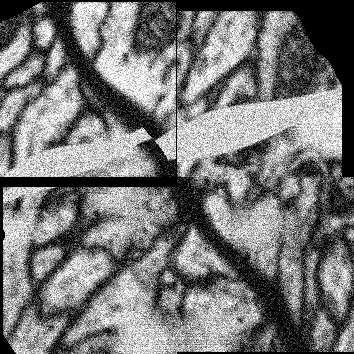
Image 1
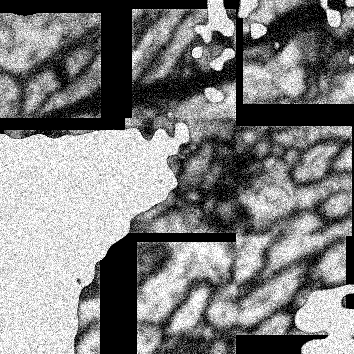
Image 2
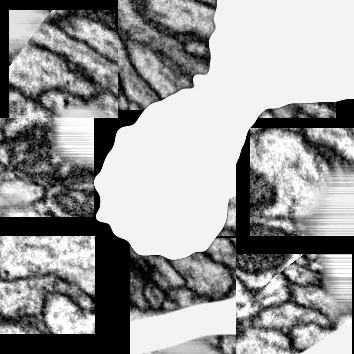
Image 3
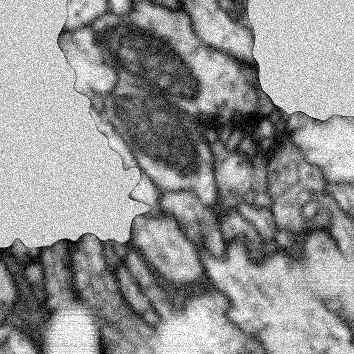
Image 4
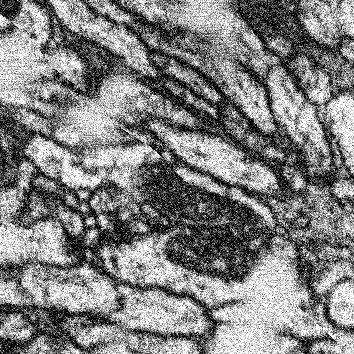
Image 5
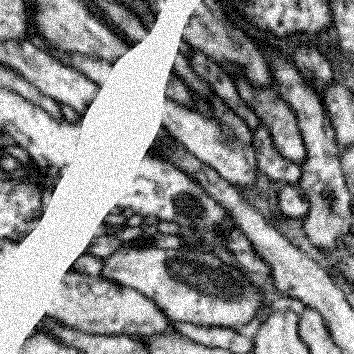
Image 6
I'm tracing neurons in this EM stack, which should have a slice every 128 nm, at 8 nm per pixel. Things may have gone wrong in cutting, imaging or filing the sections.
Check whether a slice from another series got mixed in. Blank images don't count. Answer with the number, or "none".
none

